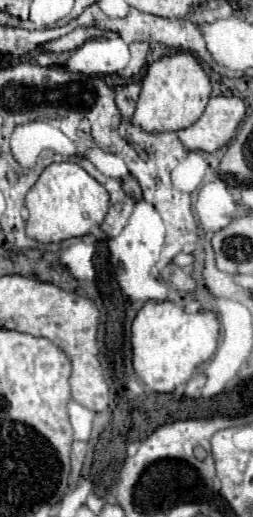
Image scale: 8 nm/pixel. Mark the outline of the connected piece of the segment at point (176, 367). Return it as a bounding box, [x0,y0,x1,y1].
[132,302,220,392]

